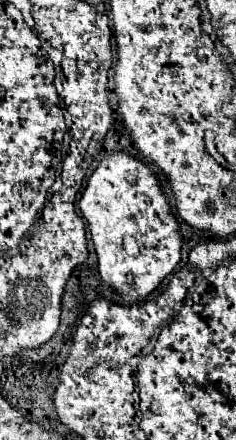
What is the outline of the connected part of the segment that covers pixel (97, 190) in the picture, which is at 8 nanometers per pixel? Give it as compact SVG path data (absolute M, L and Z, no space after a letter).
M111 152L107 154L97 170L91 174L87 188L79 200L81 214L89 222L89 230L93 236L93 246L99 258L99 274L101 280L117 290L125 302L135 302L151 294L161 280L175 270L181 262L181 244L183 236L179 230L179 222L171 212L167 196L163 196L157 174L141 160L127 152Z

